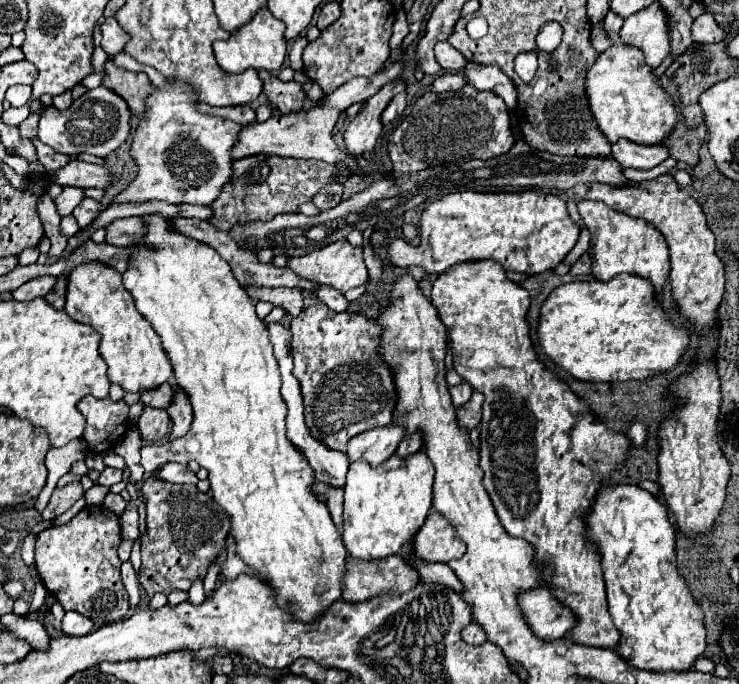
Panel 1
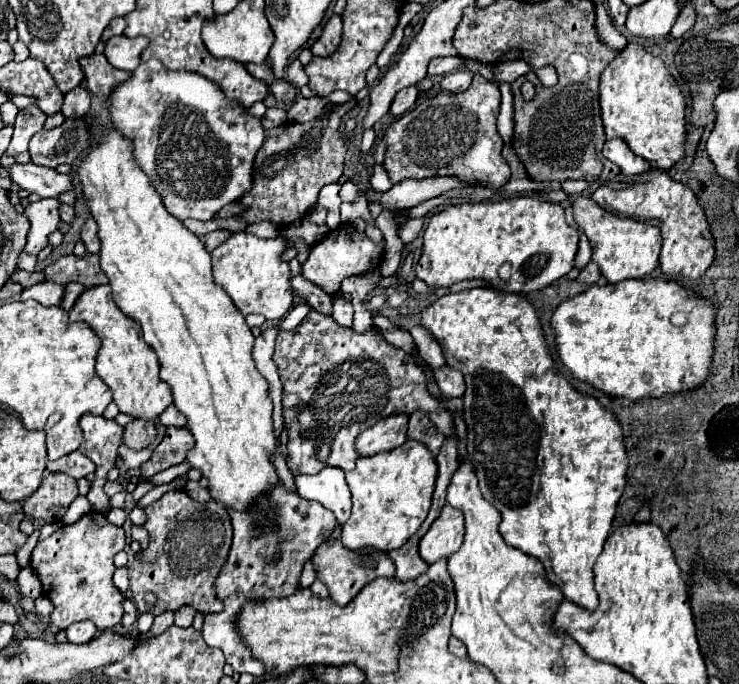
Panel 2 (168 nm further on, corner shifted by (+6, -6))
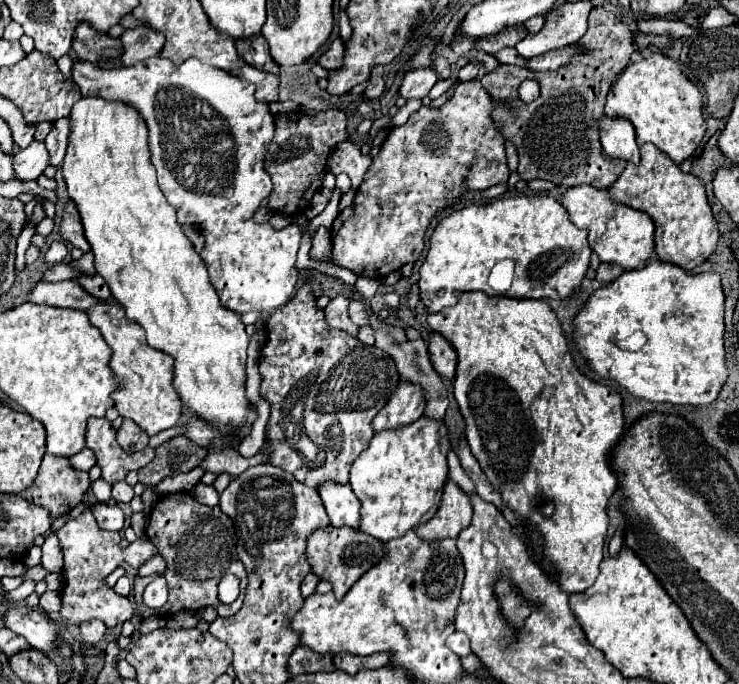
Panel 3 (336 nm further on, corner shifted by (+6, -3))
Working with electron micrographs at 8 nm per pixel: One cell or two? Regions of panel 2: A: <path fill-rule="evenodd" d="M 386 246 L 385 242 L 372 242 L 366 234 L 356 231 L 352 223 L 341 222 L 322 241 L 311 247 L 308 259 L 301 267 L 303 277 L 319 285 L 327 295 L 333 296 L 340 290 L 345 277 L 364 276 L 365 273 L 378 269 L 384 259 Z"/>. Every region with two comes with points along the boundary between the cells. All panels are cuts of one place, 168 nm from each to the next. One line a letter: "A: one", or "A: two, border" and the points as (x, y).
A: one

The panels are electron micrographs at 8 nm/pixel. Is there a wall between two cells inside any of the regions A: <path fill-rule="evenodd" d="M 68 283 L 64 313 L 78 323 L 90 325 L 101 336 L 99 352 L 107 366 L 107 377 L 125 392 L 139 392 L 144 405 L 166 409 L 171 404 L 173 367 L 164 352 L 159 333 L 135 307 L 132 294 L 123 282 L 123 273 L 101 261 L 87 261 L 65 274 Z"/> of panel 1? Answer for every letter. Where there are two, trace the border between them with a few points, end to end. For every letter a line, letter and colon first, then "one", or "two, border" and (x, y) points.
A: two, border (171, 382), (165, 381), (157, 387), (139, 392)

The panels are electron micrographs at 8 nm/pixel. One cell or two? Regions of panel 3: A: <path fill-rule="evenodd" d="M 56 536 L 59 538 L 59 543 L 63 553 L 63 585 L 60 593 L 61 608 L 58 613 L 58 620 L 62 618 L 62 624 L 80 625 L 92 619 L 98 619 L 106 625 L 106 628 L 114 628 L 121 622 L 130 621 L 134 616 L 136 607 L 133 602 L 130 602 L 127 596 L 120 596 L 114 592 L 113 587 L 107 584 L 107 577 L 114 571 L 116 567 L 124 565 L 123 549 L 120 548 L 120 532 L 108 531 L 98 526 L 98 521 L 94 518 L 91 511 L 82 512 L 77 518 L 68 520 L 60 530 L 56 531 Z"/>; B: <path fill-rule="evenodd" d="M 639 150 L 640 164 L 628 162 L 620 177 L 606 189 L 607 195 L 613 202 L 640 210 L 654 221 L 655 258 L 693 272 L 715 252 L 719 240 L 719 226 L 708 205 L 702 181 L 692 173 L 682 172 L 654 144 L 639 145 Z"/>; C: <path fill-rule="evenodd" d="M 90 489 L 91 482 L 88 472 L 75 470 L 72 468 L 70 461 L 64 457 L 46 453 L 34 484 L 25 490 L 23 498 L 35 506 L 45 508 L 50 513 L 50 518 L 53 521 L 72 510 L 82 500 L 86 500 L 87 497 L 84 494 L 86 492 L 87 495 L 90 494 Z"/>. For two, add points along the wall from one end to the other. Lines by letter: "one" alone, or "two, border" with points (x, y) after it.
A: one
B: one
C: one

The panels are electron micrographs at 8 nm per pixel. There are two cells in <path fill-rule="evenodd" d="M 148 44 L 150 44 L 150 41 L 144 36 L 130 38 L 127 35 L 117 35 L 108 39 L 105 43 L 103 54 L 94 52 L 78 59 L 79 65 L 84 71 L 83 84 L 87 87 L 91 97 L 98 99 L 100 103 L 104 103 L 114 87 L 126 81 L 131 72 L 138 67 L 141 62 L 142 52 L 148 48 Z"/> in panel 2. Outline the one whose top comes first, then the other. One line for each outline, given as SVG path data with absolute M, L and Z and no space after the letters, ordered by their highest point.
M117 35L105 43L103 55L116 69L133 72L140 64L142 52L148 48L148 44L150 41L144 36L130 38Z
M98 52L82 57L78 62L84 71L84 86L87 87L91 97L98 99L100 103L104 103L114 87L126 81L131 74L113 67L106 56Z

